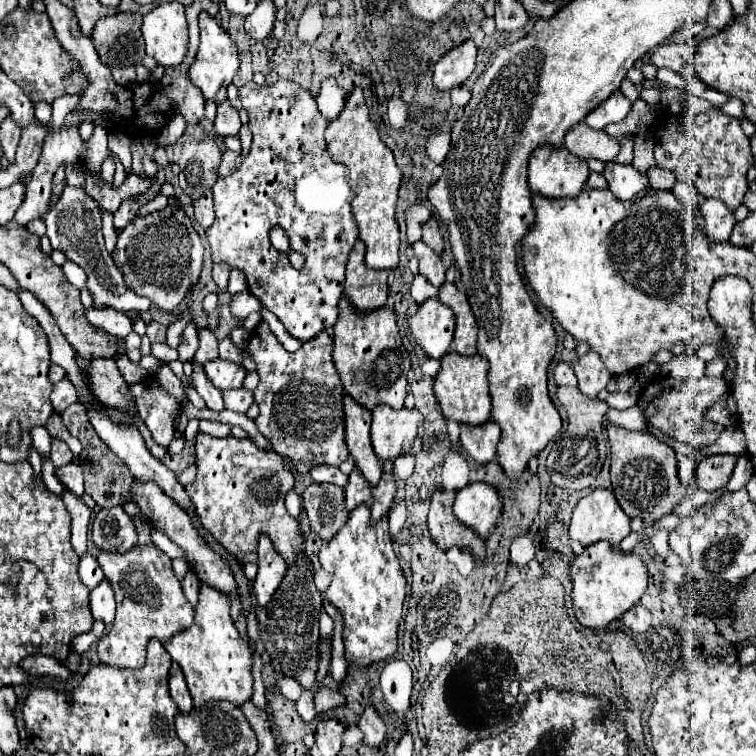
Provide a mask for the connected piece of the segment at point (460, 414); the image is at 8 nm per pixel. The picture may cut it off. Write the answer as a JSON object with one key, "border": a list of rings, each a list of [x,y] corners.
{"border":[[[456,352],[444,354],[440,360],[440,372],[434,380],[434,396],[438,398],[442,406],[442,414],[448,420],[480,426],[490,418],[492,400],[488,392],[488,362],[486,358],[474,354],[474,356],[460,356]]]}

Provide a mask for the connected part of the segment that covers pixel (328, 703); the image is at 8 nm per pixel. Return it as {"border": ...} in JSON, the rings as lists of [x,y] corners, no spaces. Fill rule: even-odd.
{"border":[[[322,688],[316,692],[314,696],[314,706],[316,706],[316,712],[322,714],[326,710],[332,710],[332,708],[338,708],[346,702],[346,698],[342,696],[342,692],[338,690],[330,690],[330,688]]]}

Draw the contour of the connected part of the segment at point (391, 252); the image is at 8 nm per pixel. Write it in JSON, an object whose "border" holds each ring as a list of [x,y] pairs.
{"border":[[[356,88],[342,114],[328,124],[326,128],[326,144],[328,154],[334,162],[344,164],[350,170],[350,178],[356,182],[356,196],[352,200],[352,216],[358,224],[358,238],[366,244],[366,266],[374,270],[392,270],[398,266],[398,246],[400,246],[400,230],[396,224],[396,200],[398,186],[402,180],[400,168],[394,162],[392,152],[380,140],[376,126],[370,122],[368,106],[364,102],[362,90]]]}

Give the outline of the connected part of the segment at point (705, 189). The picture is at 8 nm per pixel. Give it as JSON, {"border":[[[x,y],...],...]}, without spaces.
{"border":[[[722,112],[662,114],[652,130],[654,158],[664,170],[676,174],[682,182],[692,182],[704,198],[716,198],[728,208],[738,208],[748,190],[746,172],[752,162],[750,138],[740,128],[740,122]]]}

